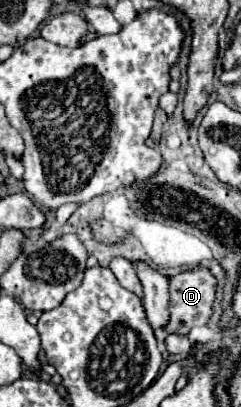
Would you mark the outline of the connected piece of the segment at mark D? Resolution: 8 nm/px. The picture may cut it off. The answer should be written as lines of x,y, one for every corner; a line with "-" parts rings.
208,269
186,271
170,279
170,323
166,333
186,335
194,325
206,325
212,315
216,279

